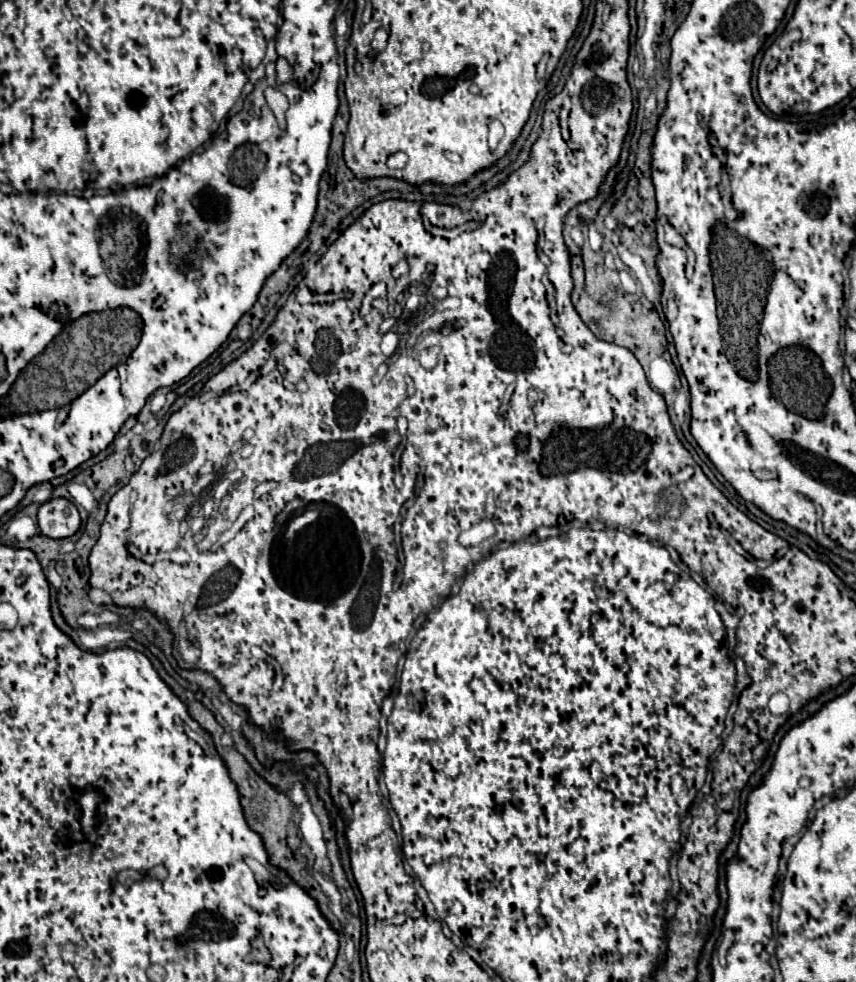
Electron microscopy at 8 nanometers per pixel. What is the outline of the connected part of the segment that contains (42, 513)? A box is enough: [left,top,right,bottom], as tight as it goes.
[37,498,81,540]

